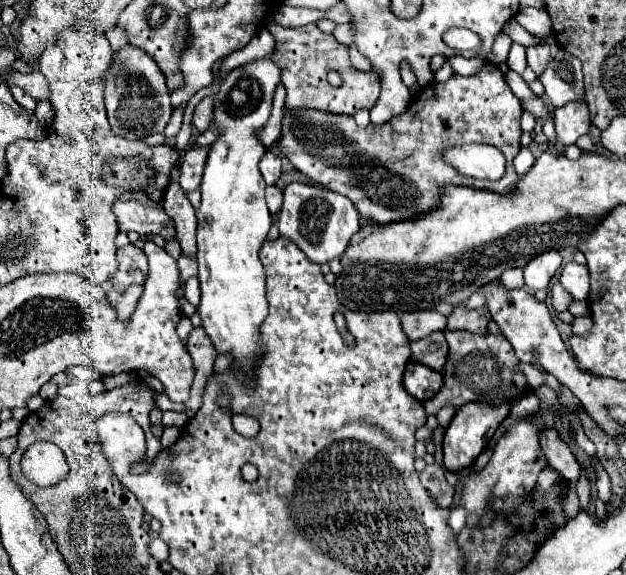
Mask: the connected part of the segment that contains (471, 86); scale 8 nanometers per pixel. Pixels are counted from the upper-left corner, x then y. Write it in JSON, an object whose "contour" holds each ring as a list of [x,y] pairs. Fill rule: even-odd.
{"contour":[[[486,62],[474,76],[454,74],[444,84],[432,82],[420,88],[412,96],[408,110],[382,126],[368,124],[366,128],[360,128],[352,116],[326,114],[320,110],[300,110],[298,114],[284,112],[278,146],[296,170],[320,186],[350,198],[362,218],[376,224],[390,224],[418,218],[432,208],[438,208],[442,188],[448,184],[512,194],[518,182],[512,160],[520,150],[520,116],[522,104],[508,88],[504,74],[498,66]],[[420,92],[432,92],[432,98],[426,100],[428,106],[424,106],[422,112],[418,110]],[[472,142],[492,144],[502,150],[506,156],[506,174],[500,180],[466,178],[438,156],[446,146]],[[368,158],[392,174],[368,174]]]}

